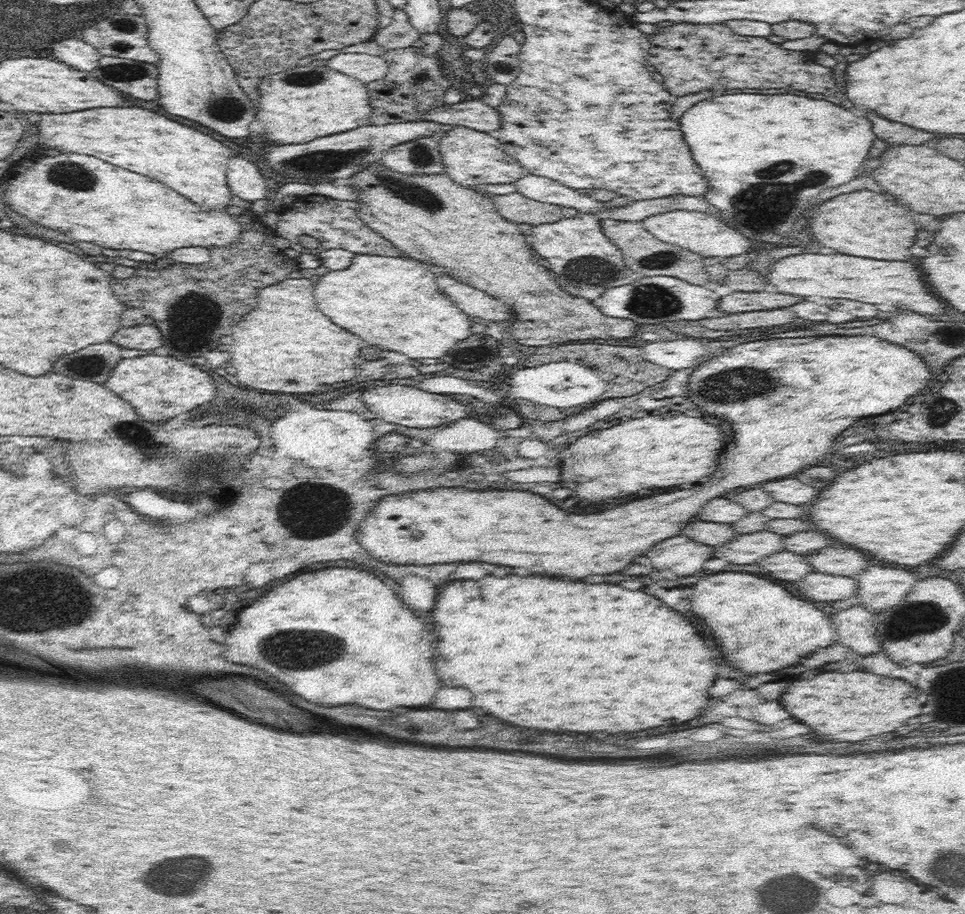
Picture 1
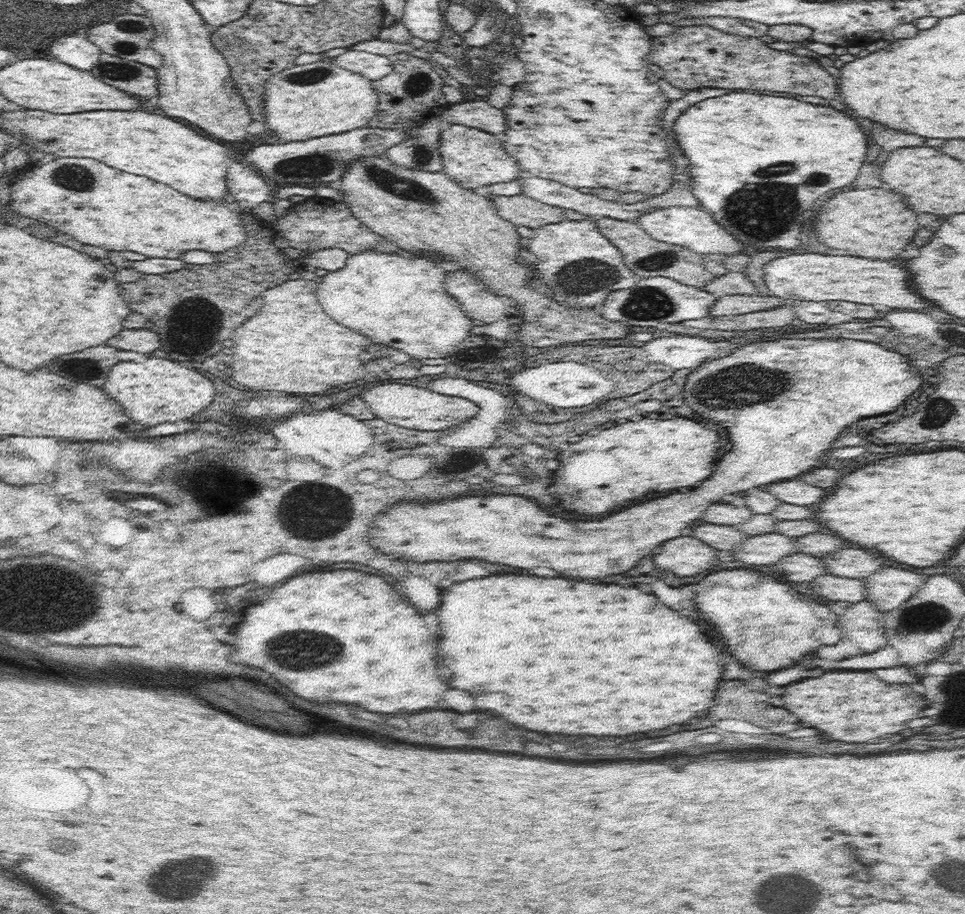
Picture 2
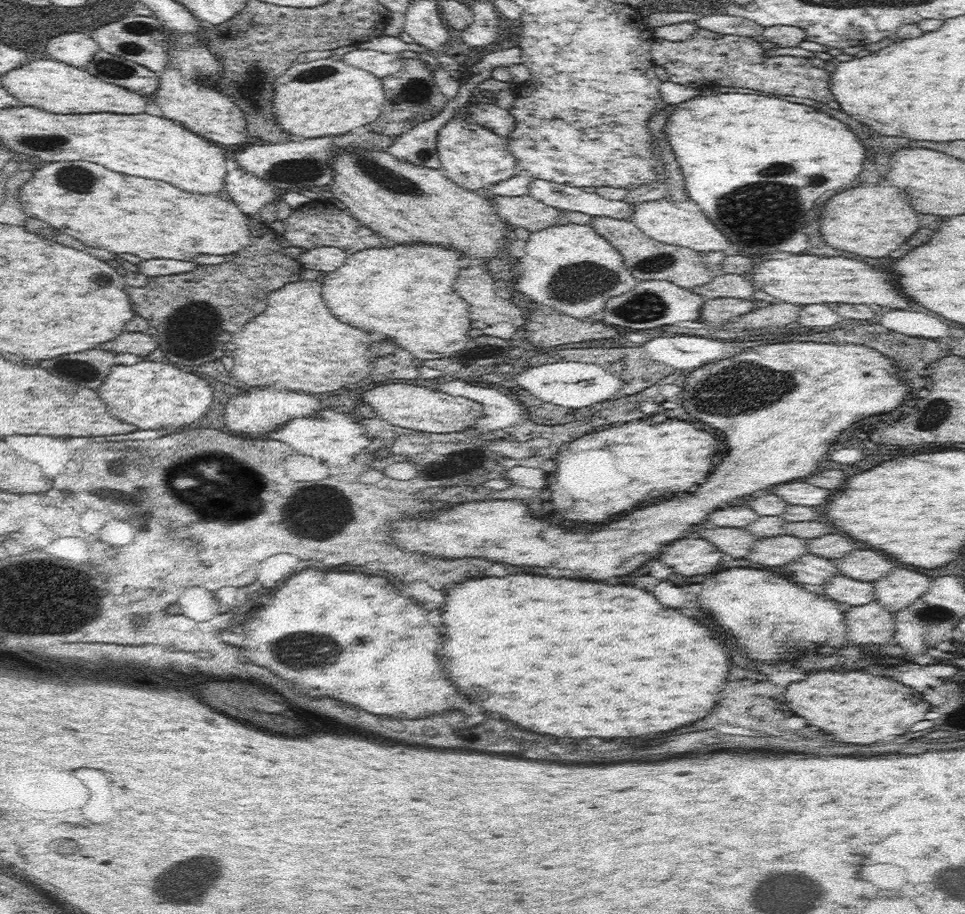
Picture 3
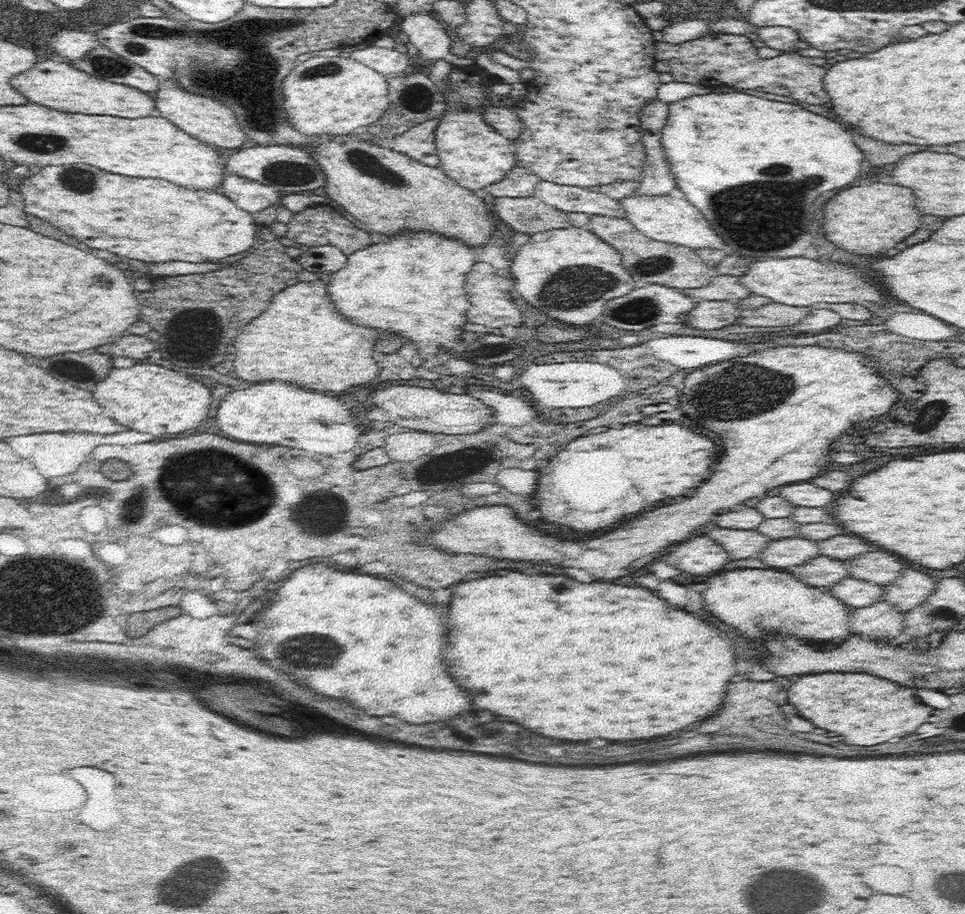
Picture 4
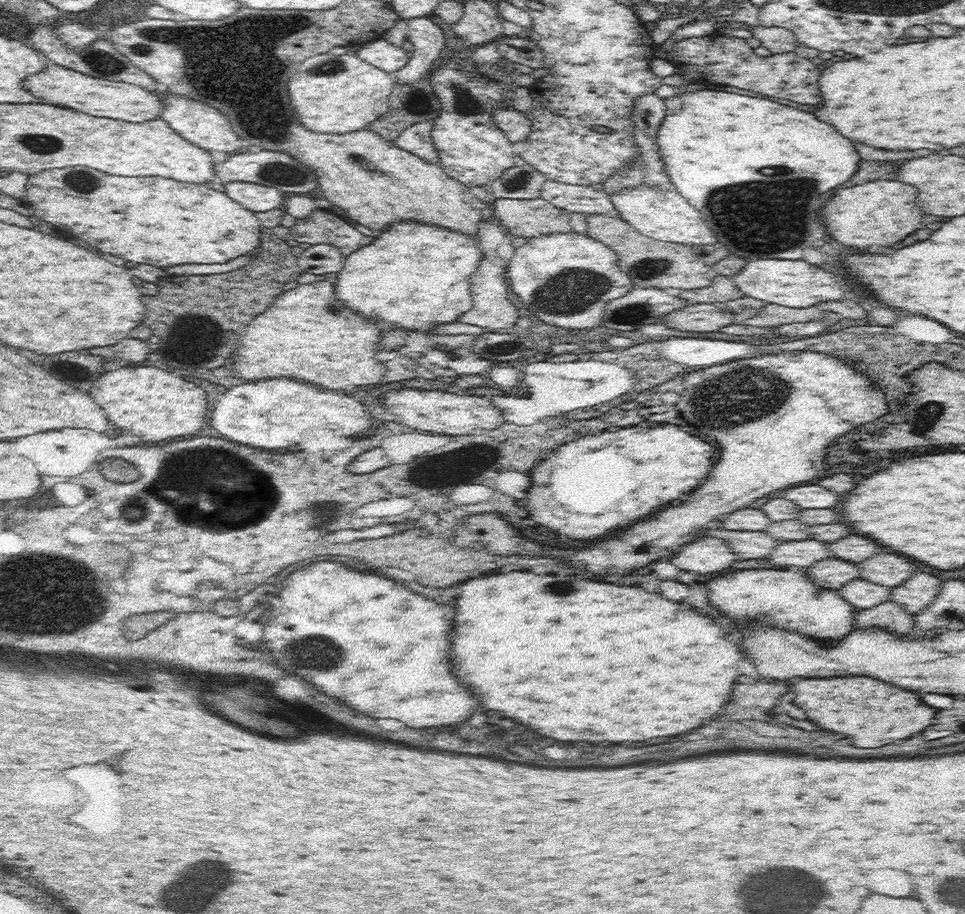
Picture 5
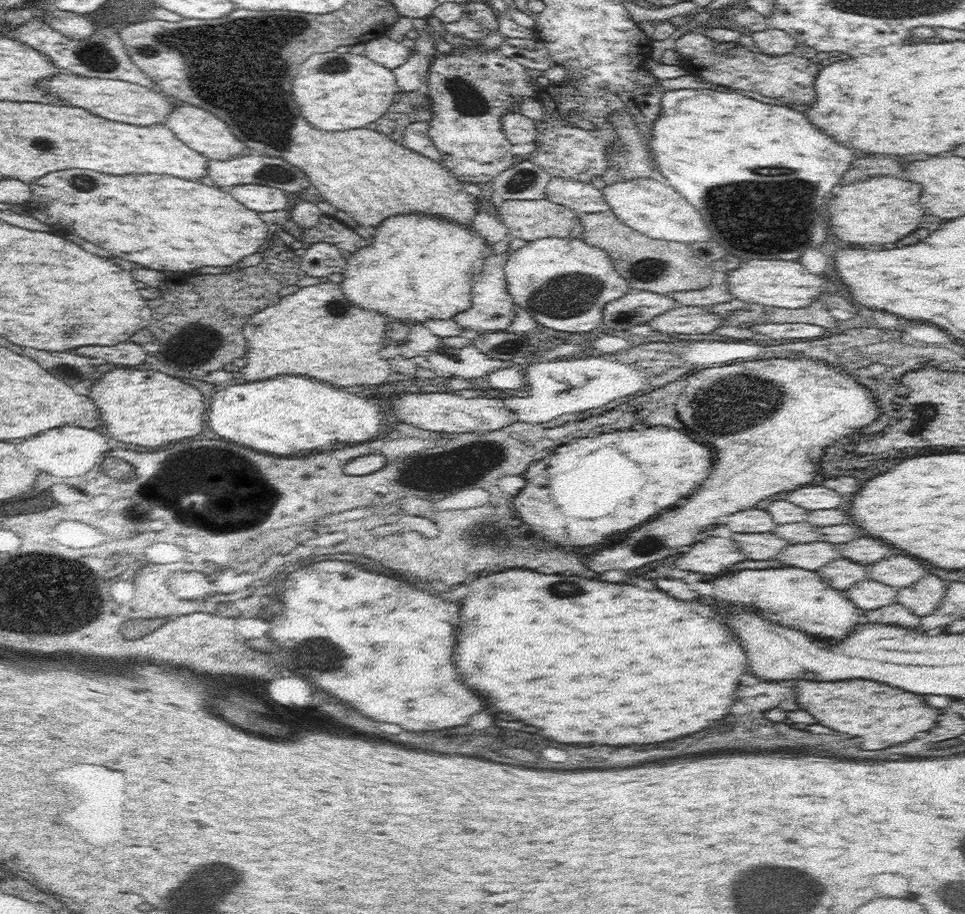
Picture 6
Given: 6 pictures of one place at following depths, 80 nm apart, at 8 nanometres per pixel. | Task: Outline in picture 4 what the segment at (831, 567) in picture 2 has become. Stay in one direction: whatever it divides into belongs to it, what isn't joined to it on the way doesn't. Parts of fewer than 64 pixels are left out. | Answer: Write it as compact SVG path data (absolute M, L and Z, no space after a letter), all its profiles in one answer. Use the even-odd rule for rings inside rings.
M866 552L852 560L845 560L850 577L879 585L892 582L906 568L906 562L888 552Z

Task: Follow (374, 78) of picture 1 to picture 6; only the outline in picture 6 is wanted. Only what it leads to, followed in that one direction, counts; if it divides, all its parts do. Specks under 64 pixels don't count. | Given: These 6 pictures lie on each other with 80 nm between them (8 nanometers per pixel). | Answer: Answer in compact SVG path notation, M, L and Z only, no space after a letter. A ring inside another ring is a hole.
M384 34L365 43L362 54L386 68L395 69L408 60L412 50L401 42L391 40Z

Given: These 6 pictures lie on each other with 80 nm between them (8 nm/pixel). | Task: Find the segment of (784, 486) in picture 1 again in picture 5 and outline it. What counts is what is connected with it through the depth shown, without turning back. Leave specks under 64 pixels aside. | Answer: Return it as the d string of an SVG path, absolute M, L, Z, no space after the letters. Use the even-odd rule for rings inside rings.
M815 482L788 487L784 492L784 498L792 501L802 509L809 508L836 508L838 494L820 486Z

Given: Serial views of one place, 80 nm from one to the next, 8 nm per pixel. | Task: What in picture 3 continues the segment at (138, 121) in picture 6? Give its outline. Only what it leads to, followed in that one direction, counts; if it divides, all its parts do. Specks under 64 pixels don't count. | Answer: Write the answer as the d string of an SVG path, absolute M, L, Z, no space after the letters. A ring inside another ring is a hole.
M34 60L26 66L14 68L2 76L4 88L16 96L22 105L42 108L55 114L90 114L90 112L116 112L116 114L140 114L146 108L148 96L110 84L97 76L90 76L86 68L74 68L56 60Z

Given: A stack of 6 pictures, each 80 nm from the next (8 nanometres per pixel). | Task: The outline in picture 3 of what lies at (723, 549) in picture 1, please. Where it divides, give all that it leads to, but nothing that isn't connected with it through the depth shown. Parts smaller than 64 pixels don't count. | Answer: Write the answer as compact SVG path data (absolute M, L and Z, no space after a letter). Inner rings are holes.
M778 535L760 539L752 545L747 560L761 564L764 568L783 567L796 557L809 552L807 539L792 535Z

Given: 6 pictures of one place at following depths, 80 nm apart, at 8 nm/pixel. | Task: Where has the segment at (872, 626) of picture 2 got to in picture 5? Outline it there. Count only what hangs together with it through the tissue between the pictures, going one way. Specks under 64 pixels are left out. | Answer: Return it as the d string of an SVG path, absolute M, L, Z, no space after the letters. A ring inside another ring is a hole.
M886 601L869 609L860 609L855 616L856 628L886 628L896 634L906 634L914 628L914 618L895 602Z

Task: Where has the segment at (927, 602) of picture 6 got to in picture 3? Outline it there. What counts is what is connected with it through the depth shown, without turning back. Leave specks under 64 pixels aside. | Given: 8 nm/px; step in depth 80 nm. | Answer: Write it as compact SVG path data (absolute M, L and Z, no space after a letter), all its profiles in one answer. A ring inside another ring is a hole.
M893 568L886 576L875 580L874 596L886 610L891 613L901 611L904 607L915 603L930 586L930 578L908 570Z

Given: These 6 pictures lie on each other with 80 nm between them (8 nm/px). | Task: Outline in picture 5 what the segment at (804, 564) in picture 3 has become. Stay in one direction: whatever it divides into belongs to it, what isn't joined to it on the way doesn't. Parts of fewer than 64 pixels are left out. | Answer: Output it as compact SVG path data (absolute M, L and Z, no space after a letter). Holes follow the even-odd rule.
M830 556L803 569L822 588L838 592L846 582L859 577L859 563Z

